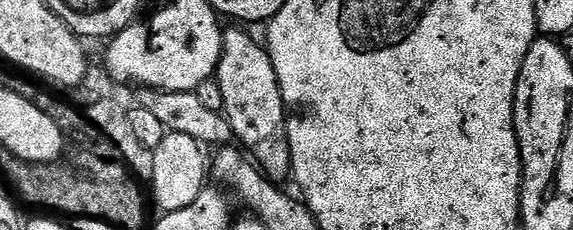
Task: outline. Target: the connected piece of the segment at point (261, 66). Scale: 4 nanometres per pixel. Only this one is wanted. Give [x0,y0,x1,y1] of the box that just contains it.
[214,30,292,181]

